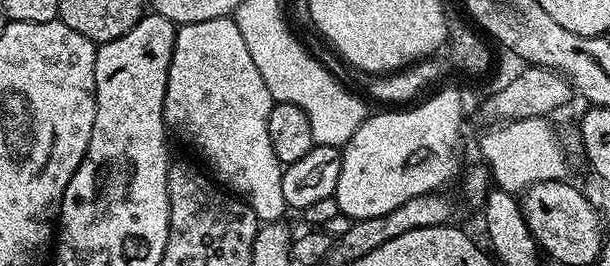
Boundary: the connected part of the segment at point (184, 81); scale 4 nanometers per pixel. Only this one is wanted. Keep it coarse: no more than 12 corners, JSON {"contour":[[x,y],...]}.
{"contour":[[235,20],[175,31],[167,125],[259,222],[288,212]]}

